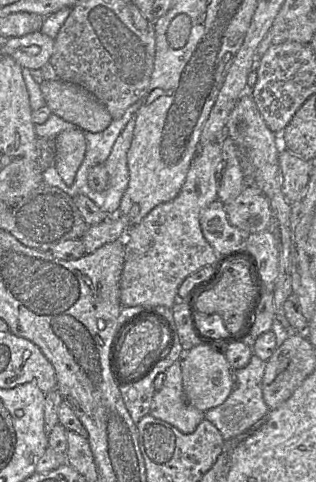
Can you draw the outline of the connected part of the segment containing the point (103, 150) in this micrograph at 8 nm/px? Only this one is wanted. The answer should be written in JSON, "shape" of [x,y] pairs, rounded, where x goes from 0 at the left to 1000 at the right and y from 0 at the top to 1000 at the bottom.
{"shape":[[[449,203],[411,218],[377,247],[358,247],[345,261],[320,274],[266,272],[272,288],[272,315],[259,334],[269,346],[269,365],[278,367],[285,351],[329,338],[351,317],[354,305],[405,251],[437,230]]]}

